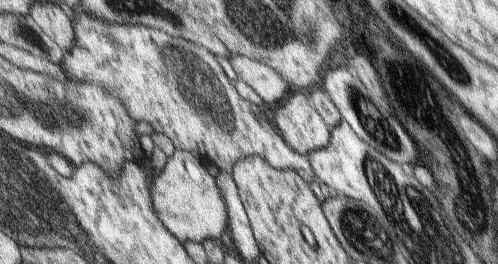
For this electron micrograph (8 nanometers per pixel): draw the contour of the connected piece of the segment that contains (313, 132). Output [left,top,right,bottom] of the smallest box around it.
[274,92,332,155]

